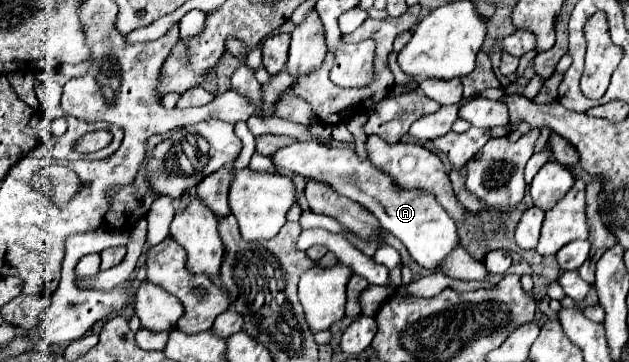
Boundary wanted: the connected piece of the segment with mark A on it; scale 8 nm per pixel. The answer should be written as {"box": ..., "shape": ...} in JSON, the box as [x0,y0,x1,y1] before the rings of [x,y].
{"box":[272,141,458,271],"shape":[[[300,141],[280,149],[272,161],[278,169],[298,173],[304,179],[328,183],[336,193],[360,203],[390,235],[398,237],[406,245],[412,259],[426,271],[432,271],[458,243],[454,219],[428,191],[398,187],[388,173],[374,167],[368,159],[360,159],[350,145],[318,145],[314,141]]]}

